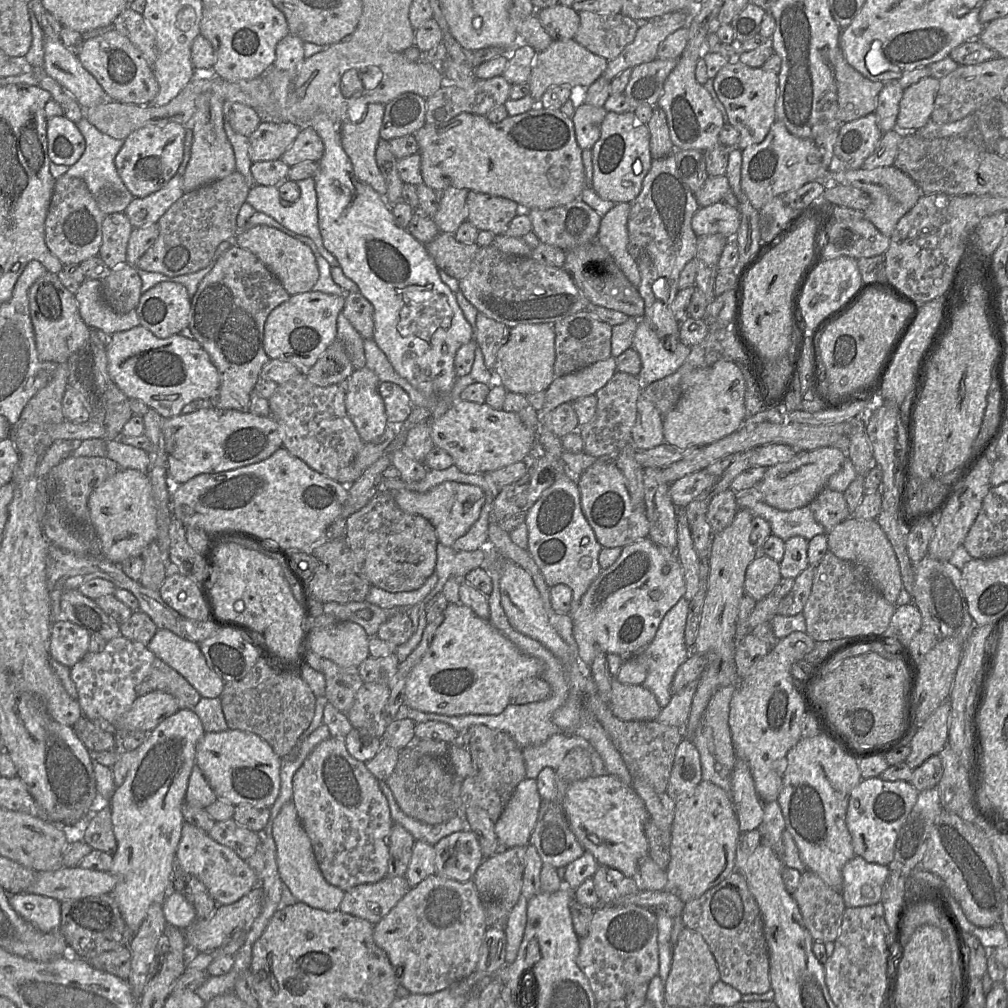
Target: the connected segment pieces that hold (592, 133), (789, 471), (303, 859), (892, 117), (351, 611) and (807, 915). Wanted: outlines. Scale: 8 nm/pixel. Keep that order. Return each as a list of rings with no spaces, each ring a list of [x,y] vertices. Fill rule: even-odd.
[[[579,101],[571,119],[574,123],[576,141],[582,150],[592,150],[601,135],[601,125],[606,114],[604,107],[595,107]]]
[[[822,447],[797,453],[788,462],[768,467],[763,479],[756,486],[769,506],[782,511],[791,511],[809,505],[826,487],[832,475],[840,470],[845,455],[835,447]]]
[[[287,802],[275,818],[272,827],[276,844],[276,863],[282,883],[299,902],[327,912],[339,910],[345,891],[330,884],[323,877],[315,858],[309,836],[299,819],[295,804]]]
[[[898,80],[883,82],[884,86],[879,93],[876,116],[879,127],[883,133],[893,130],[897,126],[899,105],[904,89]]]
[[[366,601],[345,604],[327,602],[323,604],[323,614],[340,621],[355,622],[365,629],[369,637],[375,636],[380,625],[387,620],[387,612],[383,608]]]
[[[806,869],[801,873],[800,883],[792,896],[813,940],[834,942],[846,909],[841,893]]]

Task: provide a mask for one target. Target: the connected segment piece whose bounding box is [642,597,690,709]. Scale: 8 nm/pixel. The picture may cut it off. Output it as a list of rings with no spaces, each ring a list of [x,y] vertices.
[[[682,597],[664,616],[653,641],[644,649],[648,657],[648,675],[644,683],[663,709],[671,700],[671,684],[678,668],[686,661],[690,649],[685,642],[685,626],[688,615],[689,602]]]

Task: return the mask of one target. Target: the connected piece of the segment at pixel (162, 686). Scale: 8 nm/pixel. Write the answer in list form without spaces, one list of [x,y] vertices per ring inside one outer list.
[[[155,658],[146,677],[151,691],[162,691],[173,696],[179,709],[193,710],[202,698],[195,688],[176,670],[159,658]]]

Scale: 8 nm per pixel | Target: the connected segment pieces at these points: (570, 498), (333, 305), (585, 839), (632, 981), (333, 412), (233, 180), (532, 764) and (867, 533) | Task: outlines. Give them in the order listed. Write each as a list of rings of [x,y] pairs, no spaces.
[[[568,472],[542,493],[525,514],[524,522],[528,530],[527,550],[546,584],[549,587],[564,584],[572,590],[569,613],[572,617],[582,596],[602,571],[598,557],[603,547],[583,514],[578,486]]]
[[[310,290],[290,295],[288,300],[275,307],[266,319],[263,345],[268,357],[290,362],[301,371],[308,370],[337,339],[337,318],[344,304],[344,295],[320,291]]]
[[[610,774],[592,776],[572,782],[562,805],[571,830],[600,866],[615,868],[627,877],[636,875],[642,861],[649,855],[645,833],[649,814],[632,786]]]
[[[601,903],[594,909],[587,936],[580,939],[577,963],[587,977],[597,1002],[625,999],[635,986],[649,983],[659,973],[657,914],[636,905],[612,906]]]
[[[305,372],[279,384],[269,398],[271,416],[280,427],[282,446],[313,470],[350,485],[362,474],[357,470],[356,457],[364,446],[346,411],[346,391],[340,384],[326,387],[311,383]]]
[[[234,171],[222,179],[184,192],[159,219],[158,237],[135,267],[175,277],[209,266],[215,260],[218,246],[224,241],[234,240],[239,232],[236,219],[249,190],[243,175]]]
[[[566,732],[555,733],[540,745],[525,747],[523,758],[526,777],[536,779],[545,767],[556,769],[566,754],[574,748],[589,750],[593,747],[584,738]]]
[[[849,517],[827,534],[828,550],[838,558],[863,565],[873,585],[884,598],[896,604],[903,580],[895,551],[877,520]]]

